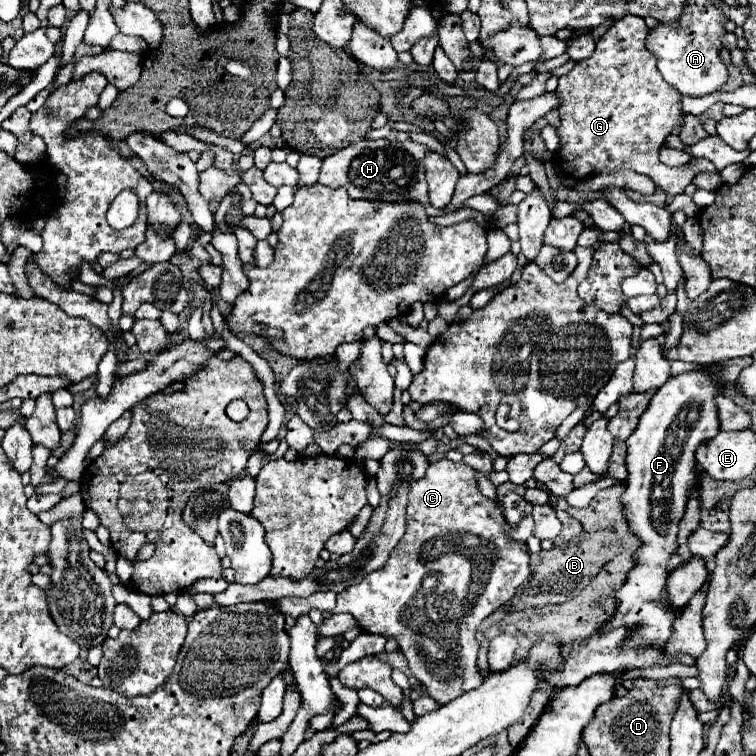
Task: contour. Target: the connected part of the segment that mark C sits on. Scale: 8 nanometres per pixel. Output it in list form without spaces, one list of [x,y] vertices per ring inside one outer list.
[[[442,458],[430,464],[424,478],[412,482],[406,506],[406,532],[392,550],[386,566],[368,574],[360,584],[342,590],[330,612],[352,614],[364,632],[382,634],[386,638],[392,636],[406,656],[412,676],[424,684],[426,692],[438,704],[448,704],[466,688],[482,684],[482,676],[476,672],[476,630],[486,616],[512,600],[528,578],[528,546],[510,538],[508,524],[504,522],[496,500],[488,500],[480,494],[470,466]]]

